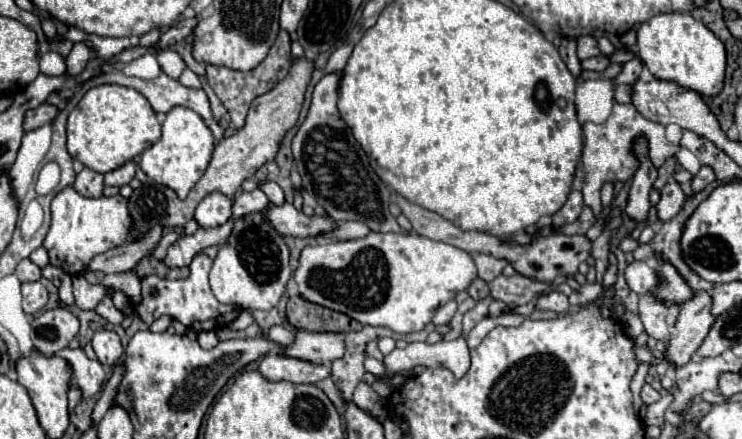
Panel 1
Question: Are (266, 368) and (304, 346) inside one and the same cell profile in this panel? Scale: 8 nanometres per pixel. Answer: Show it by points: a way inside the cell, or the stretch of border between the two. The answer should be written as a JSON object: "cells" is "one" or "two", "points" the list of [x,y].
{"cells":"two","points":[[281,351],[286,356],[291,356],[292,358],[300,358],[300,360],[307,360],[308,362],[313,362],[316,364],[331,363]]}

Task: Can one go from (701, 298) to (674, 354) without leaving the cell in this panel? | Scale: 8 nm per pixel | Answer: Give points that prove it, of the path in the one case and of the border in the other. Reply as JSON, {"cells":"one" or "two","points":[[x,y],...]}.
{"cells":"one","points":[[689,317]]}

